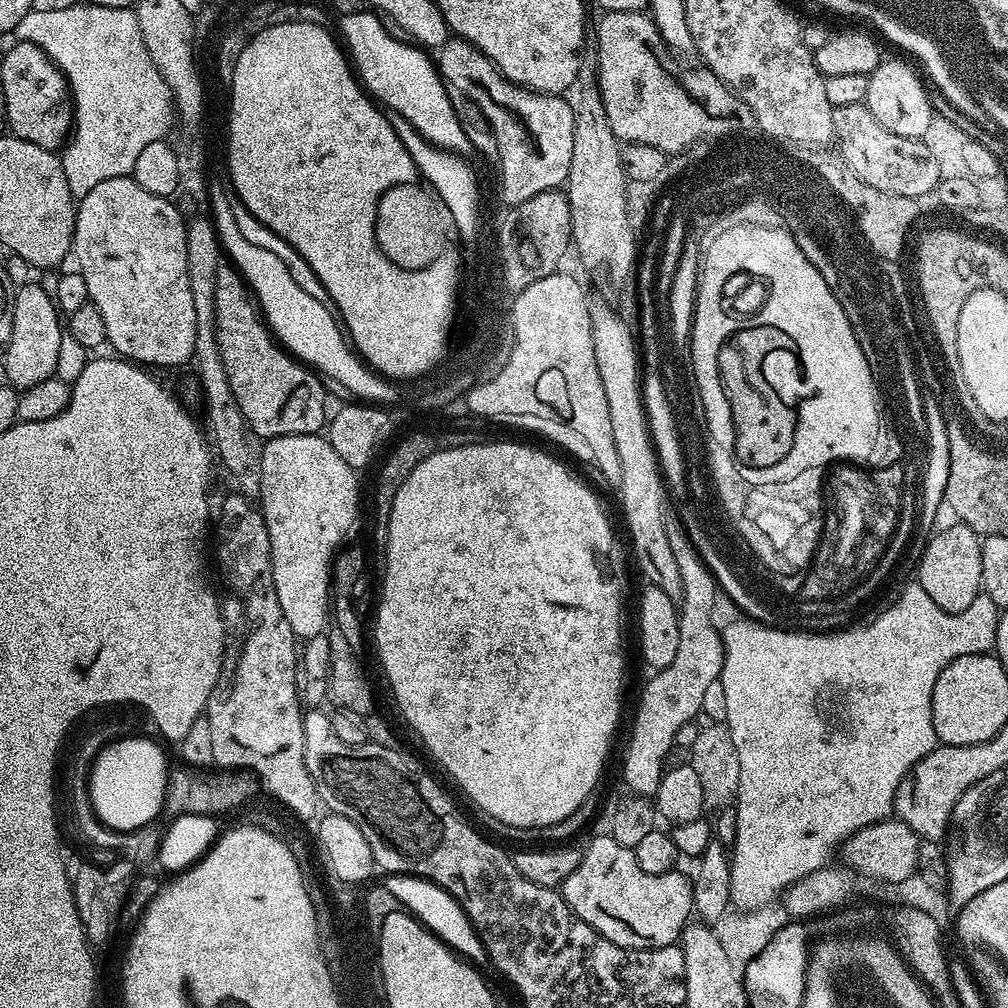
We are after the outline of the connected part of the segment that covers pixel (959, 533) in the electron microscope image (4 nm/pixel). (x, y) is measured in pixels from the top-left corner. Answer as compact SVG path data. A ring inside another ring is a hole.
M964 524L951 526L948 530L942 530L935 533L928 540L920 558L918 565L918 582L922 586L922 590L926 590L926 594L930 594L930 598L934 598L934 602L938 602L938 606L942 606L942 610L947 612L961 612L966 610L966 606L970 606L970 602L974 602L974 598L981 595L982 585L982 550L980 549L982 540L973 528Z

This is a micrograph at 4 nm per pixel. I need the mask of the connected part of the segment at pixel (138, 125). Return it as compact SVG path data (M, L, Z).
M73 2L62 10L33 8L18 22L14 36L17 41L25 40L41 48L68 80L72 97L72 131L59 157L73 199L84 199L90 190L110 178L131 175L142 149L171 133L174 117L172 91L158 66L151 61L132 8L98 6L94 2Z

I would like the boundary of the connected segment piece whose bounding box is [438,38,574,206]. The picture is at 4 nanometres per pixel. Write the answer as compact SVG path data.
M449 38L438 50L438 71L453 89L457 88L478 111L484 115L492 136L496 139L496 156L500 159L500 188L504 191L505 205L517 206L534 194L559 189L568 179L571 154L574 145L574 114L571 113L563 95L545 96L543 92L532 92L529 88L510 82L470 42Z

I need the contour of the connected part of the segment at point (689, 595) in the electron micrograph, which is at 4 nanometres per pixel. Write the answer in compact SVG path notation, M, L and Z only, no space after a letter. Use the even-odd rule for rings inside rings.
M668 523L666 534L670 538L670 550L674 550L674 562L678 562L678 571L682 574L682 594L678 601L678 654L674 654L670 666L652 674L636 704L632 737L624 752L624 784L632 791L629 793L640 798L655 797L678 730L699 717L704 695L719 681L724 665L724 638L718 624L716 628L712 621L716 594L718 596L716 579L679 523Z

